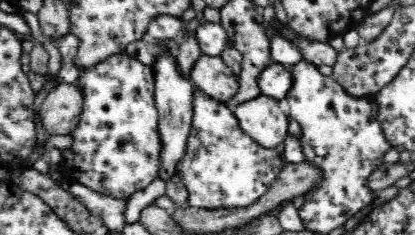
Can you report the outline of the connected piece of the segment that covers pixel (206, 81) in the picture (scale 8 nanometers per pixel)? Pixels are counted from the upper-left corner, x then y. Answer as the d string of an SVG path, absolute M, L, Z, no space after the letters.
M202 54L192 64L190 78L201 92L225 104L239 88L239 77L231 72L220 56Z

